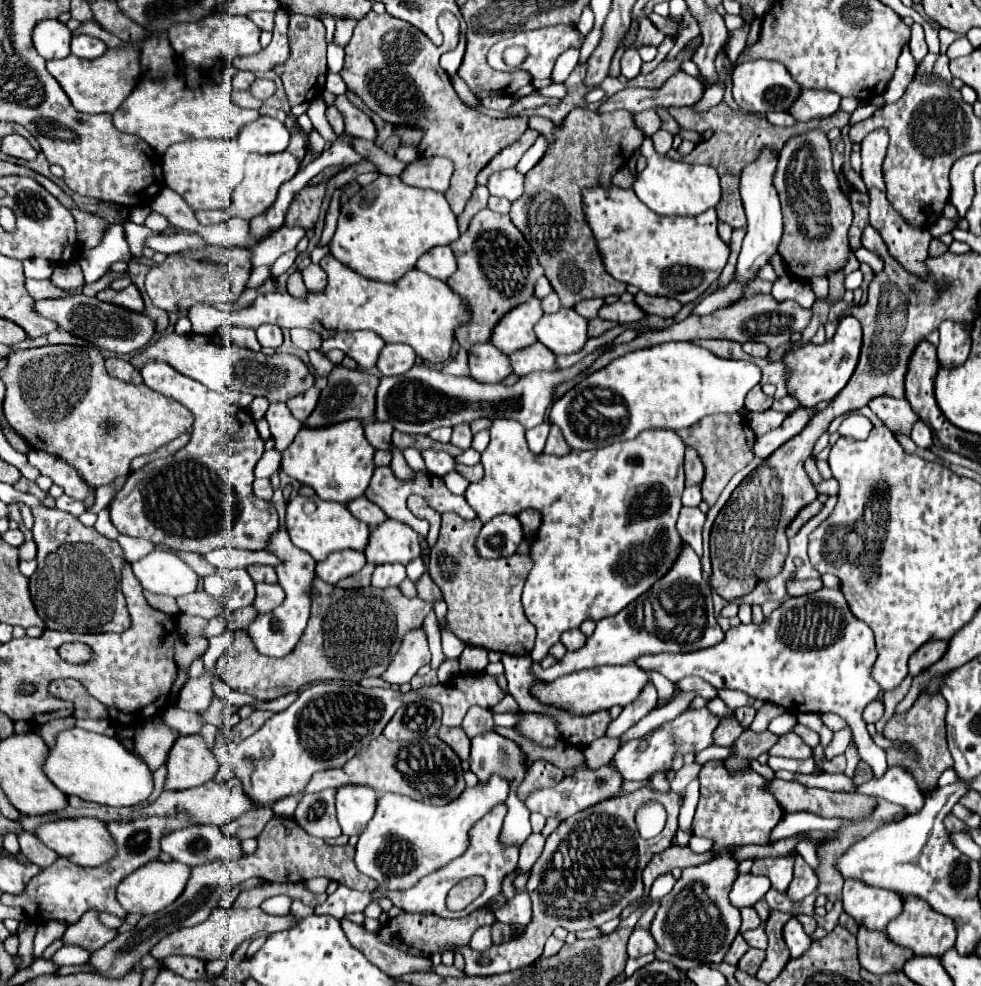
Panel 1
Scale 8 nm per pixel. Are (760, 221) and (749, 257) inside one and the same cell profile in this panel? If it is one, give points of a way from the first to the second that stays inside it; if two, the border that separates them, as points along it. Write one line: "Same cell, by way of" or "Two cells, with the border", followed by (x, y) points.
Same cell, by way of (757, 239)

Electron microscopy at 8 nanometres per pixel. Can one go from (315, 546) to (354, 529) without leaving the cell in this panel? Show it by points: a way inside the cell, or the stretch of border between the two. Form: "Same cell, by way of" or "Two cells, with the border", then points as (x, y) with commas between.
Same cell, by way of (315, 538)

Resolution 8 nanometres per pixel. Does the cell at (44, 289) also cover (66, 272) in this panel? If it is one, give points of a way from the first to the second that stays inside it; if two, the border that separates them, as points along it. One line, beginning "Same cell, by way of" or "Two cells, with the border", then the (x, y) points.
Two cells, with the border (50, 279), (57, 287), (70, 291), (71, 293)

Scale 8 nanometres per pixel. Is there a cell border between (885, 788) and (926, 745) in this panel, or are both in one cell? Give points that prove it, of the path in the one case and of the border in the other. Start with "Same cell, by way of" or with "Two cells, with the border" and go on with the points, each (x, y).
Two cells, with the border (888, 765), (902, 764), (902, 766), (909, 768), (910, 772), (915, 776), (922, 794), (926, 794)

